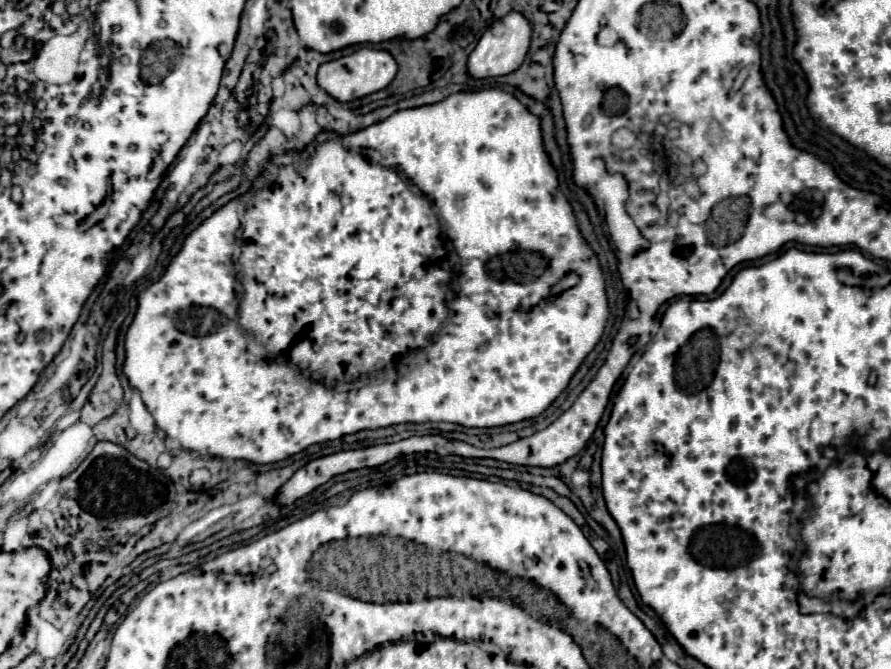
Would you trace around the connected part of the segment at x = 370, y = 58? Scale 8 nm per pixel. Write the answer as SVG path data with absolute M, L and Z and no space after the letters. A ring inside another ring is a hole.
M362 48L350 56L326 62L318 68L318 84L322 90L326 90L330 96L334 96L340 102L348 102L352 98L362 98L372 92L378 92L386 88L394 76L396 76L396 60L386 50L374 50L374 48Z

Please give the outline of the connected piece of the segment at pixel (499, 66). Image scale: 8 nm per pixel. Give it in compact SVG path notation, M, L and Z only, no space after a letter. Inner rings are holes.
M508 12L504 18L496 20L478 40L476 48L468 56L468 74L474 78L488 78L488 76L504 76L514 72L524 62L530 42L532 42L530 22L520 12Z

